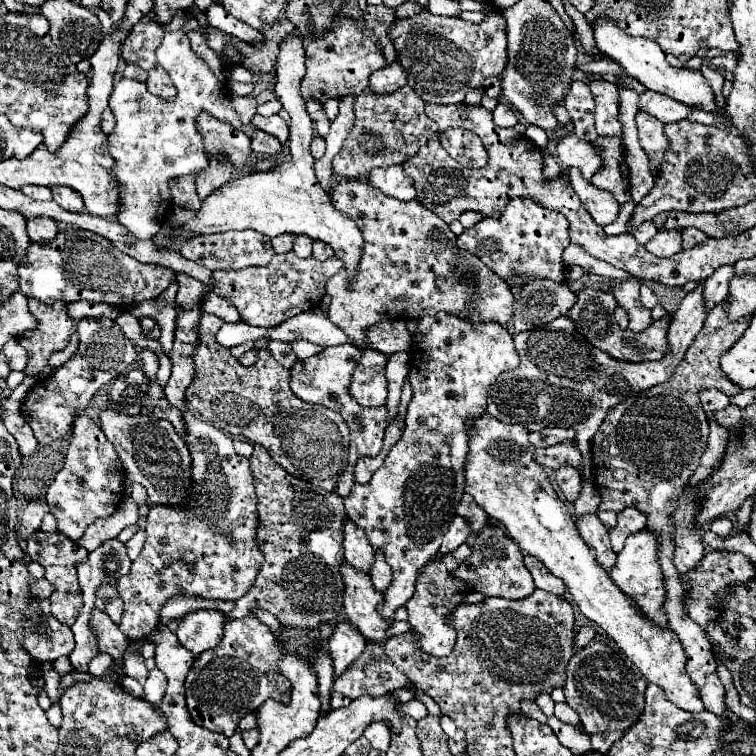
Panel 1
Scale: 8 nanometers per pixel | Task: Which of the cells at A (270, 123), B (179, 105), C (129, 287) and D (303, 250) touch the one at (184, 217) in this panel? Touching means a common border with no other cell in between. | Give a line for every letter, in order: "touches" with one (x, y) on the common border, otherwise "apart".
A: touches (288, 133)
B: touches (170, 212)
C: apart
D: touches (306, 235)

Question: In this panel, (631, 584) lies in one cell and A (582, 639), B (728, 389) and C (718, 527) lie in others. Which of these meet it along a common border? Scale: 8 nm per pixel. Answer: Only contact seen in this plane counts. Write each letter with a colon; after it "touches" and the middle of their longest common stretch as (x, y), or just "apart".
A: apart
B: touches (662, 574)
C: apart

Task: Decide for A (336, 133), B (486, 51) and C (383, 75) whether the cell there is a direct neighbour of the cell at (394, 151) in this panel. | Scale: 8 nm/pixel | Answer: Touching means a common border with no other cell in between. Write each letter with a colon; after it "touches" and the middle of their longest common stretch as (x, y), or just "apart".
A: touches (351, 127)
B: touches (416, 93)
C: touches (385, 94)

